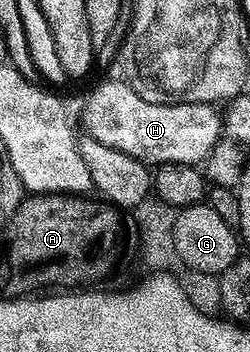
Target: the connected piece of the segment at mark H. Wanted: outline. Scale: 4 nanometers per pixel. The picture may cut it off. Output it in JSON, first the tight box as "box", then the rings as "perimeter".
{"box":[82,78,222,165],"perimeter":[[[121,78],[102,83],[82,107],[82,127],[89,138],[100,141],[147,165],[159,163],[205,164],[221,138],[222,121],[217,106],[208,103],[153,103],[144,101]]]}

